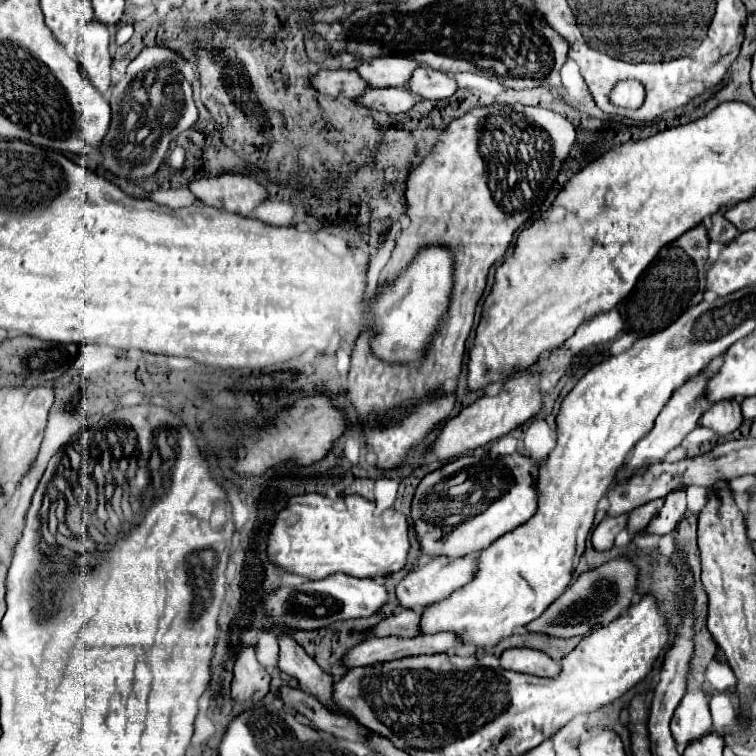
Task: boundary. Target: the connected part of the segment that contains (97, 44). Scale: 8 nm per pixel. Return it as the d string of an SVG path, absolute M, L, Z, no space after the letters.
M91 20L87 24L87 30L83 32L79 46L77 46L77 58L81 68L85 70L87 78L99 92L107 92L111 84L111 54L109 54L109 26Z

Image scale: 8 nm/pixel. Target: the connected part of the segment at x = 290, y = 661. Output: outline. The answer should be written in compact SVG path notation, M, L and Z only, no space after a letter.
M287 634L279 636L279 658L277 658L277 666L279 666L285 674L297 678L301 686L307 686L307 690L309 690L313 696L317 696L325 706L329 706L329 708L333 708L333 710L339 710L339 708L335 708L335 704L331 702L331 684L333 684L333 678L331 678L329 674L325 674L325 672L305 654L305 650L303 650L291 636L287 636Z

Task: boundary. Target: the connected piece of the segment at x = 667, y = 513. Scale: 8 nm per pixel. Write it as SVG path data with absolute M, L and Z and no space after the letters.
M677 490L677 492L671 492L667 498L665 498L665 506L659 510L659 514L651 520L651 524L639 532L641 536L645 534L657 534L657 536L665 536L669 532L673 532L679 524L679 520L683 518L687 510L687 502L685 502L685 490Z

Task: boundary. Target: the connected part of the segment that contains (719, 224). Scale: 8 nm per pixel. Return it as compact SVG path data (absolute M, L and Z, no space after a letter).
M717 212L711 220L713 220L713 228L709 230L709 240L711 242L727 244L737 236L737 228L731 226L727 220L723 220L723 212Z

